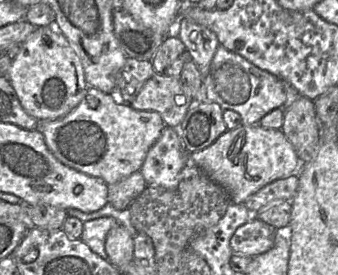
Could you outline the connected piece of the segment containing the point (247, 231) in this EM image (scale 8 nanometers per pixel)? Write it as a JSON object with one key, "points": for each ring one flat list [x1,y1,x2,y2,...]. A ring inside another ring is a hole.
{"points":[[252,217,236,229,230,239,230,247,234,253,255,257,274,246,275,233,273,226]]}

